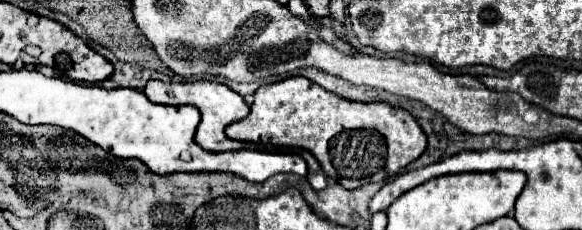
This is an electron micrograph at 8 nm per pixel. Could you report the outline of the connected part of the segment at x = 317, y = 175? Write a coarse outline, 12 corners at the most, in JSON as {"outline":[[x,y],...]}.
{"outline":[[301,150],[307,162],[307,180],[313,190],[327,186],[325,174],[311,152]]}

